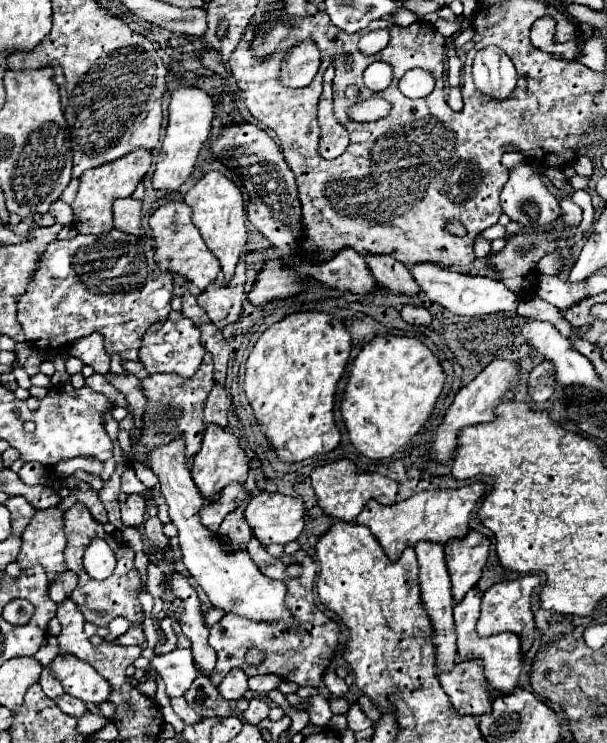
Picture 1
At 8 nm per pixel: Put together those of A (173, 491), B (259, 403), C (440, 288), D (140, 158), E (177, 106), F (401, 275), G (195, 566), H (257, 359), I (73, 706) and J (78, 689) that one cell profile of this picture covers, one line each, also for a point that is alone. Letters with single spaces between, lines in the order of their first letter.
A G
B H
C
D
E
F
I
J

